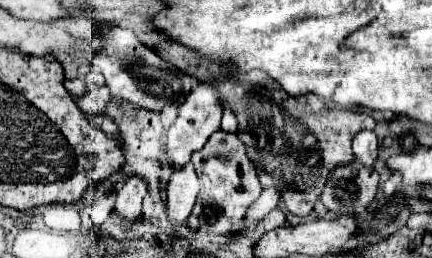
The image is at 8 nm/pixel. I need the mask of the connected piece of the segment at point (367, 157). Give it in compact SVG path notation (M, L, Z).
M362 130L354 136L352 142L352 150L354 156L364 164L364 166L372 166L376 156L378 156L378 138L372 130Z

